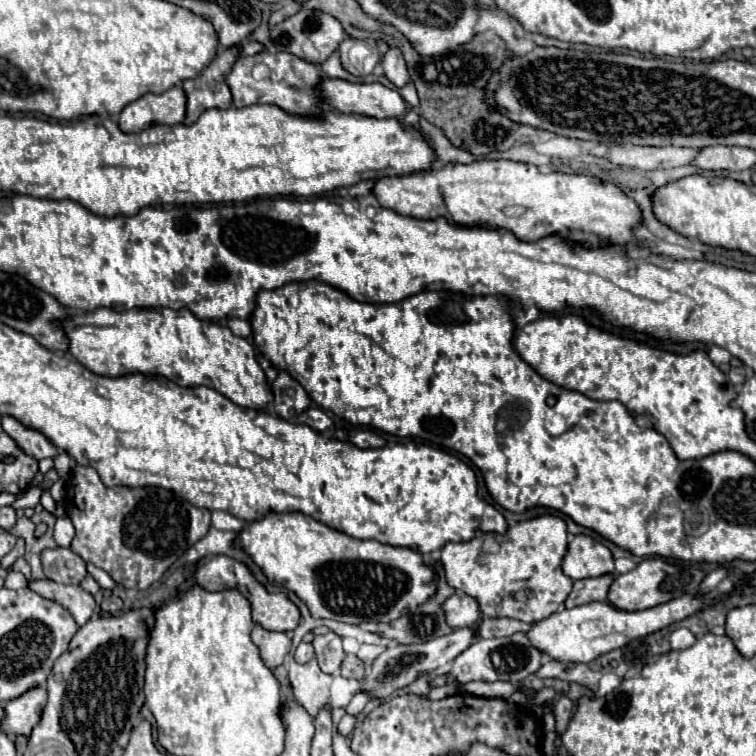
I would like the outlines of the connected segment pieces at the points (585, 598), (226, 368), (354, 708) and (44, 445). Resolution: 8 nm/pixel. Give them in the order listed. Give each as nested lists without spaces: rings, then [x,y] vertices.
[[[603,574],[597,578],[585,578],[585,580],[577,580],[573,584],[573,590],[569,594],[569,598],[565,600],[565,608],[575,608],[587,602],[603,602],[607,600],[609,588],[613,584],[615,576],[613,574]]]
[[[99,308],[95,312],[87,312],[85,316],[71,316],[65,322],[65,328],[69,336],[69,354],[75,356],[81,364],[85,364],[91,372],[99,376],[109,376],[109,378],[119,378],[127,374],[165,376],[179,386],[213,388],[223,396],[227,396],[237,406],[253,408],[253,410],[265,410],[265,406],[273,402],[273,386],[265,378],[265,372],[257,360],[255,346],[247,338],[233,334],[227,326],[211,324],[195,318],[187,308],[181,310],[133,308],[127,312]]]
[[[357,692],[355,696],[353,696],[353,700],[349,702],[349,706],[345,708],[349,714],[353,714],[353,716],[357,716],[363,708],[365,708],[365,704],[367,704],[367,700],[369,700],[369,694],[367,692]]]
[[[3,416],[1,418],[3,430],[31,456],[35,456],[37,460],[41,458],[55,458],[57,448],[55,444],[45,438],[45,434],[41,434],[39,430],[33,430],[29,426],[23,426],[19,420],[15,420],[13,416]]]

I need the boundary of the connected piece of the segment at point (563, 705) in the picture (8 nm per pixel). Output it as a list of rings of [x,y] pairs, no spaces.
[[[561,696],[559,698],[559,702],[555,706],[555,712],[553,712],[555,714],[555,720],[557,720],[557,728],[555,728],[557,734],[561,734],[567,728],[569,718],[571,718],[571,712],[573,712],[573,706],[575,706],[575,702],[571,698],[567,698],[567,696]]]

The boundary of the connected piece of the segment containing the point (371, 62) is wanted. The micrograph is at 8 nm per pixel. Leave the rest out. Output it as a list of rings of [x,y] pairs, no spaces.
[[[347,38],[339,46],[341,64],[353,76],[367,76],[373,72],[375,64],[381,60],[377,44],[373,40],[355,40]]]

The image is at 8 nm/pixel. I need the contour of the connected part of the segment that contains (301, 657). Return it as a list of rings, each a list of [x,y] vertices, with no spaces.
[[[301,642],[301,644],[297,646],[297,650],[295,650],[295,660],[297,660],[299,664],[305,664],[305,662],[309,662],[309,660],[313,660],[313,658],[315,658],[313,644]]]

